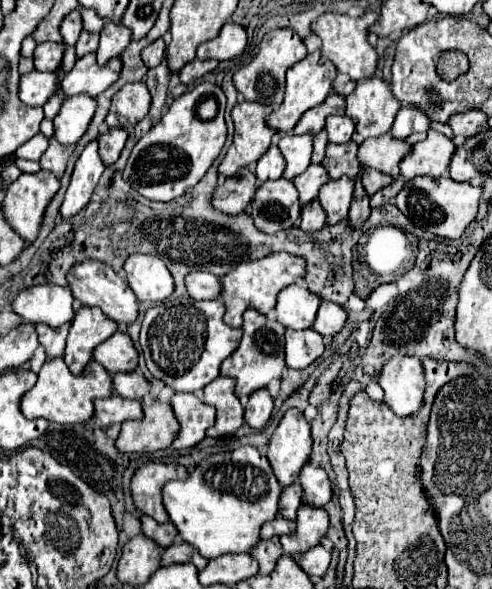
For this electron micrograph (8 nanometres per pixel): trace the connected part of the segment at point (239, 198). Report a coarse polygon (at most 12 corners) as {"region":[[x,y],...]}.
{"region":[[240,169],[218,185],[212,205],[240,215],[254,199],[256,175]]}

